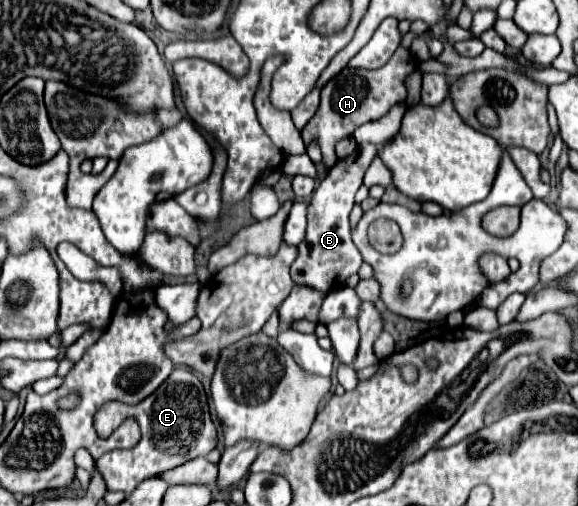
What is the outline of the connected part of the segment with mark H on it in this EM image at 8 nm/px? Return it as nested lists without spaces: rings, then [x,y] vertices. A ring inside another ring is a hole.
[[[398,47],[390,61],[382,65],[380,69],[354,69],[346,67],[342,69],[334,79],[330,79],[322,89],[322,101],[318,107],[318,113],[308,121],[308,125],[302,129],[302,139],[308,145],[310,141],[316,141],[322,149],[324,165],[330,169],[336,163],[336,143],[350,137],[354,129],[358,129],[362,123],[368,123],[372,119],[384,117],[396,103],[406,101],[406,77],[416,69],[416,61],[412,59],[410,51],[404,47]]]

